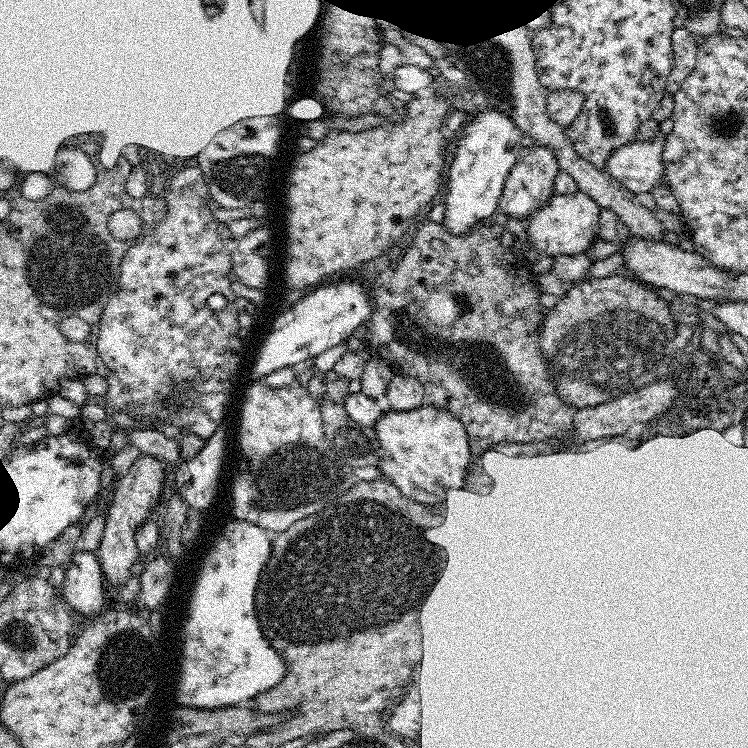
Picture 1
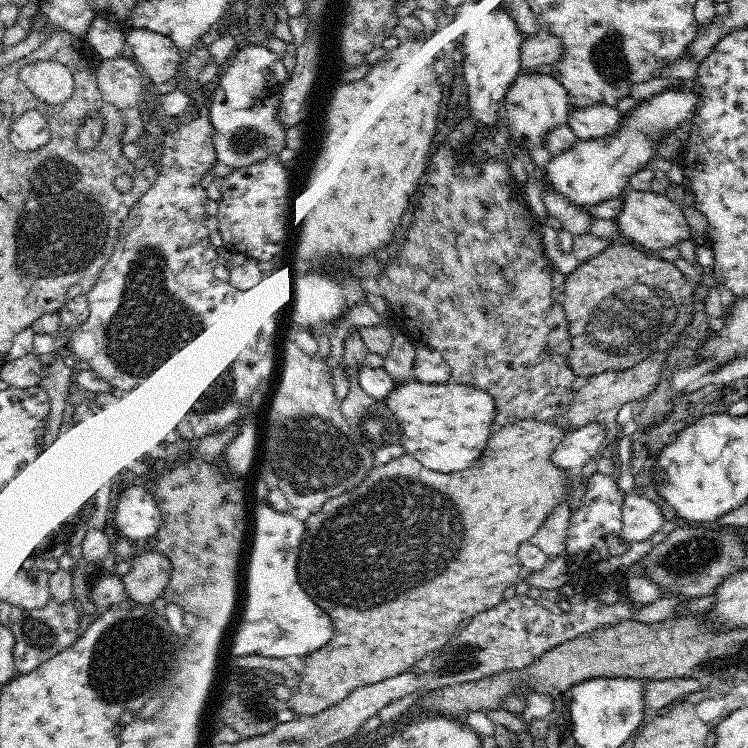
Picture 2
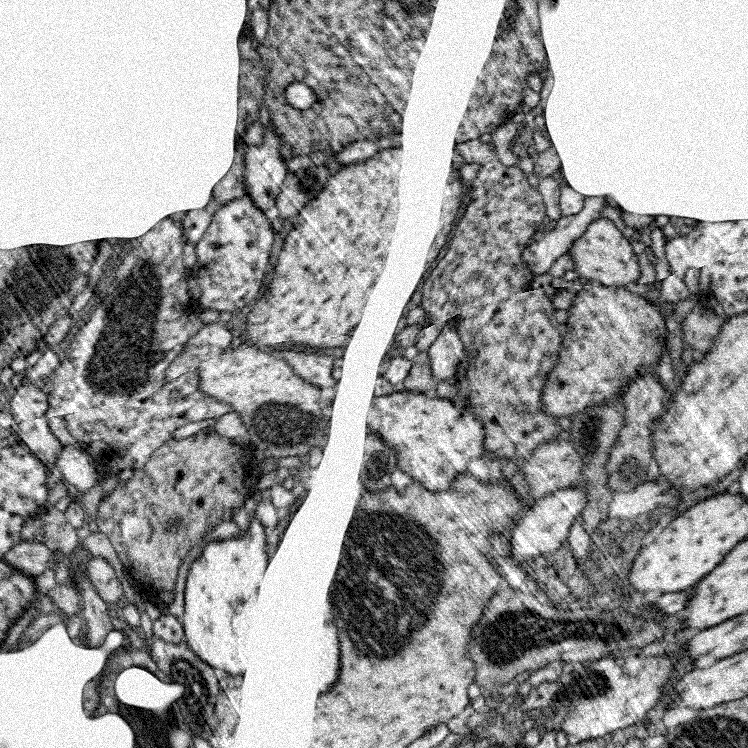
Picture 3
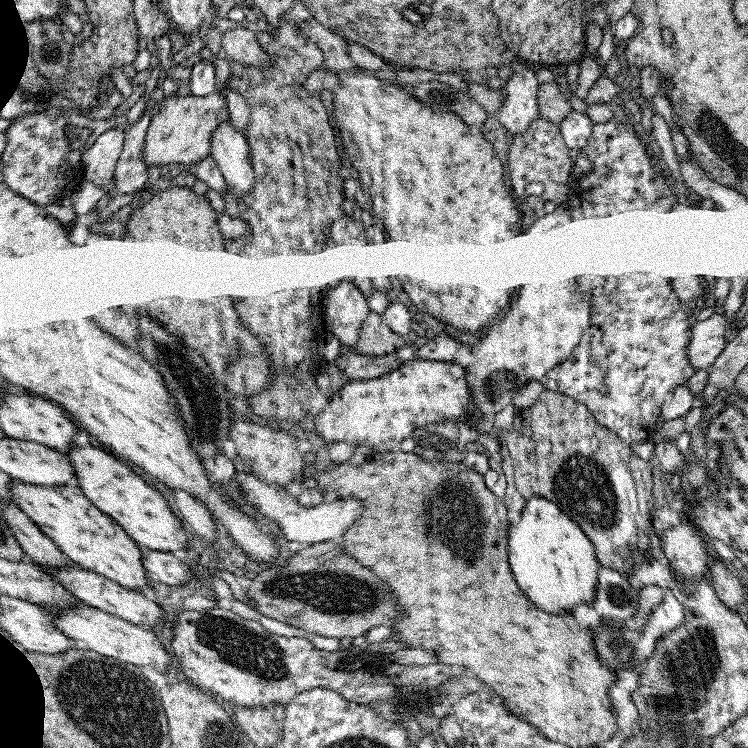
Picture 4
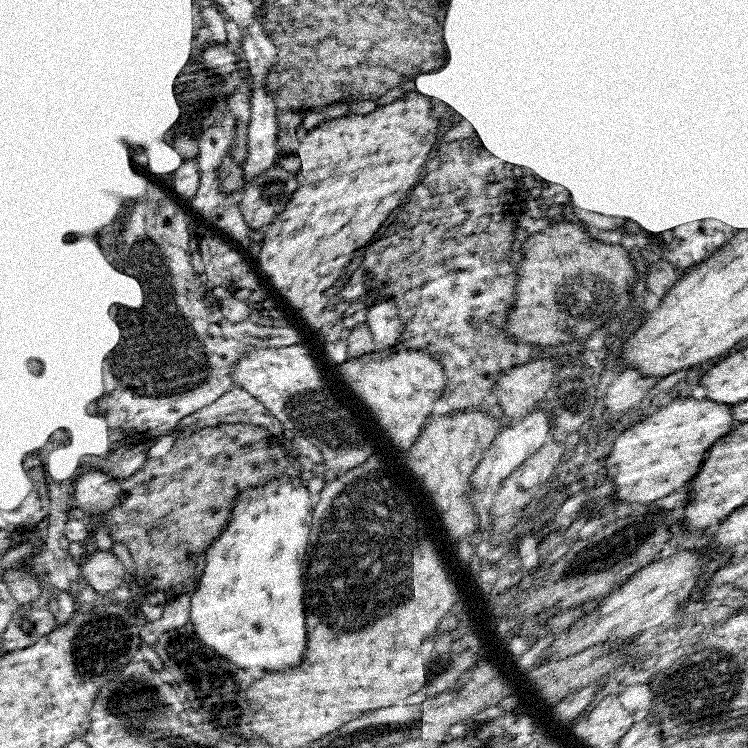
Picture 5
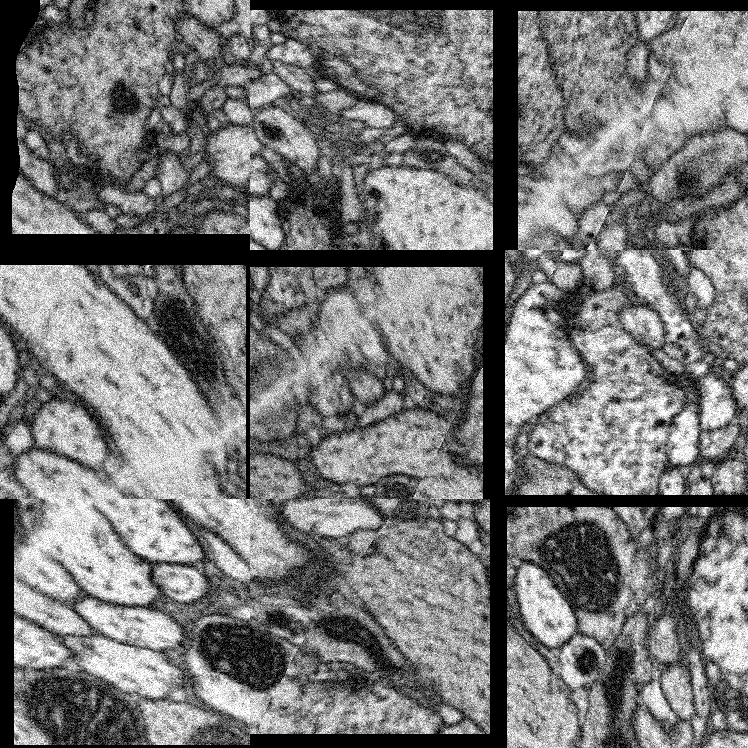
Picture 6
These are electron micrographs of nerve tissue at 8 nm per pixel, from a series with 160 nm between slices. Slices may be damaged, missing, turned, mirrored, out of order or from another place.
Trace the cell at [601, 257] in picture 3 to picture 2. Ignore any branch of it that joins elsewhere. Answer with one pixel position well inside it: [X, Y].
[652, 223]

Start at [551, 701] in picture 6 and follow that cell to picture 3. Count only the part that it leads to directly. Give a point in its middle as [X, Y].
[403, 596]

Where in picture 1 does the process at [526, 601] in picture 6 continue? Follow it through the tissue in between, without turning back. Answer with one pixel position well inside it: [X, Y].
[212, 659]

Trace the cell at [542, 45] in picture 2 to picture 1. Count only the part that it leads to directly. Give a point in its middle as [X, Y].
[564, 107]

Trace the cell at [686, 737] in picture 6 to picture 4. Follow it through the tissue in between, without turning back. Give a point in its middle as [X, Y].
[708, 676]

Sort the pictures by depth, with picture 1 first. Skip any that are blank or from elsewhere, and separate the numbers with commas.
1, 2, 5, 3, 4, 6

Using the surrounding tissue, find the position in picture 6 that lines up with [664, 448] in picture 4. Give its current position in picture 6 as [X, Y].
[668, 522]

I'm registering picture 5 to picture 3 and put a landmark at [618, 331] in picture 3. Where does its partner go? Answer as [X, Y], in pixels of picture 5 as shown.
[562, 271]

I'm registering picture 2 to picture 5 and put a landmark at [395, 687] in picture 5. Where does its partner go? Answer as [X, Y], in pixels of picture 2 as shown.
[411, 647]

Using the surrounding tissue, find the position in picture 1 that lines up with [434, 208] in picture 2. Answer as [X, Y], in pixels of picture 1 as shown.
[418, 251]

